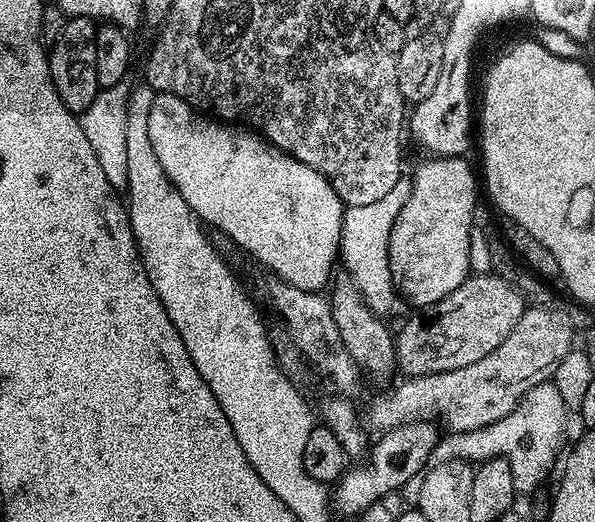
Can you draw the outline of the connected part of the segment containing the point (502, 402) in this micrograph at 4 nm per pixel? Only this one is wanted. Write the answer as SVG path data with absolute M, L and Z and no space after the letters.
M525 307L505 341L484 358L479 358L478 362L450 370L449 373L401 379L397 388L374 399L368 413L363 413L363 423L368 423L367 431L383 434L404 424L417 420L433 421L434 416L440 416L439 423L444 423L447 431L455 434L478 430L506 418L506 414L510 414L510 410L514 410L514 406L518 406L520 399L534 390L534 386L549 383L553 379L559 362L574 348L573 321L556 311L555 307Z

